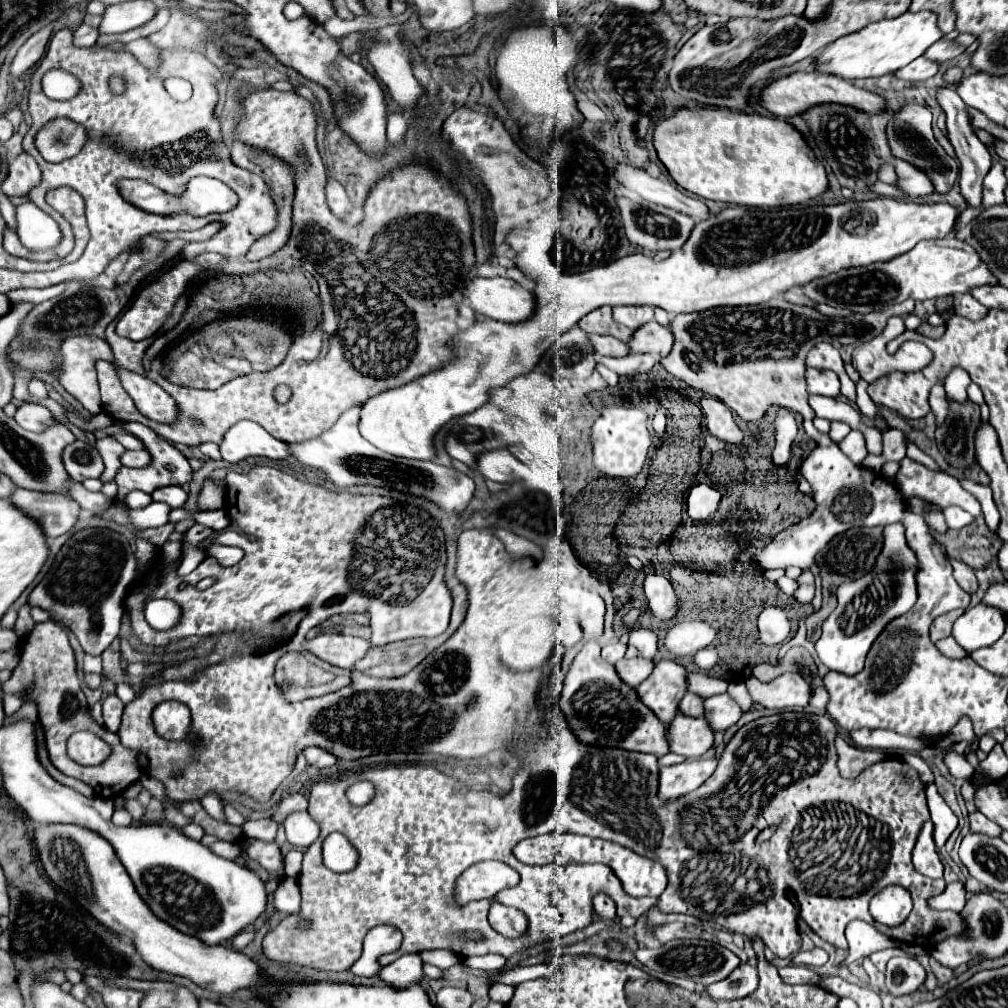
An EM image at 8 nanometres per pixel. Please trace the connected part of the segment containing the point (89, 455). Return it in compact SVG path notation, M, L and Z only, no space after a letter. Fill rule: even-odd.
M75 440L63 450L63 464L75 482L83 482L85 478L99 478L103 474L103 460L97 448L81 440Z

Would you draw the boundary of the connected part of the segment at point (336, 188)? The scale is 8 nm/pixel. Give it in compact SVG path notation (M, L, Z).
M327 178L325 194L327 194L327 204L335 216L343 218L351 210L351 202L349 202L343 186L339 182L335 182L333 178Z

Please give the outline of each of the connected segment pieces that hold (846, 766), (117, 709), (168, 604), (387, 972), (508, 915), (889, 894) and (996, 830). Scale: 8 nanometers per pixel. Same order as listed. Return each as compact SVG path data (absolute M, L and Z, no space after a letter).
M839 736L835 740L835 748L837 748L837 756L839 756L837 766L839 766L839 772L841 772L843 778L855 778L867 766L873 766L875 762L881 762L881 760L889 758L889 754L881 752L881 750L861 750L861 748L849 746Z
M115 694L107 696L103 702L103 724L105 724L105 728L117 732L119 722L121 722L121 714L123 714L123 702Z
M153 599L145 606L145 620L155 630L169 630L181 622L180 606L172 600Z
M407 954L397 958L393 964L387 964L379 976L389 986L409 986L411 982L419 982L423 976L423 962L419 954Z
M493 904L488 913L491 928L507 938L521 938L527 932L528 920L517 908L509 908L503 904Z
M887 886L871 898L871 916L887 926L901 924L911 912L911 894L901 886Z
M979 810L969 814L969 824L971 824L971 832L981 832L987 836L999 836L1001 834L1001 828L995 822L991 822L985 814L981 814Z

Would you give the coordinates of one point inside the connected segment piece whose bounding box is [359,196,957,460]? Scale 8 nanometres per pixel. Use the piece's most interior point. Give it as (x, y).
(743, 256)

